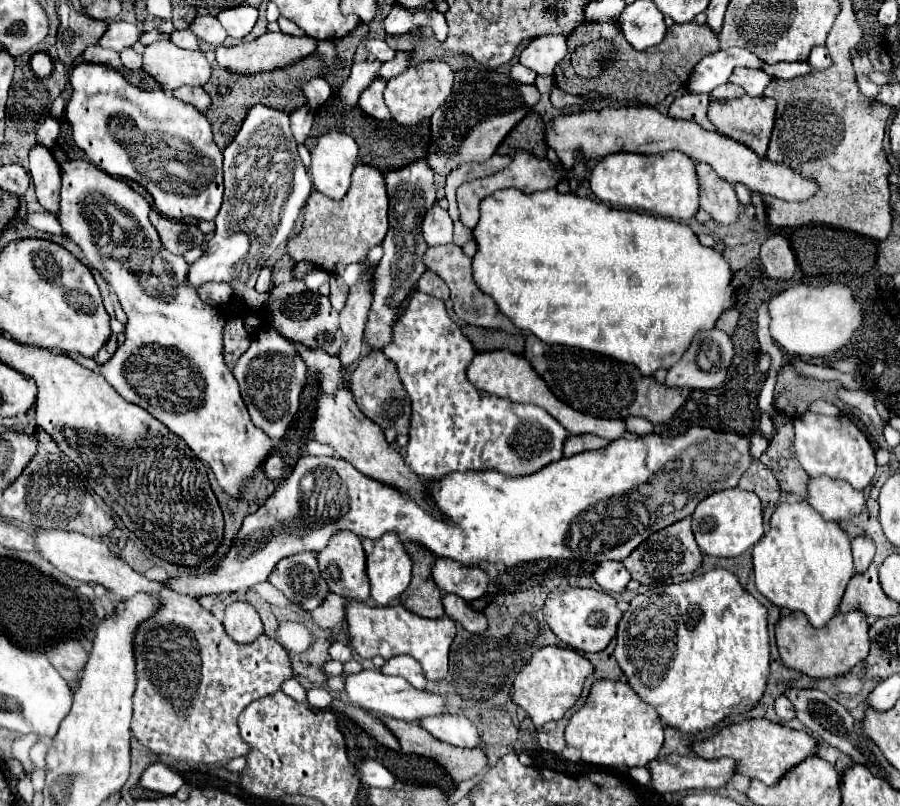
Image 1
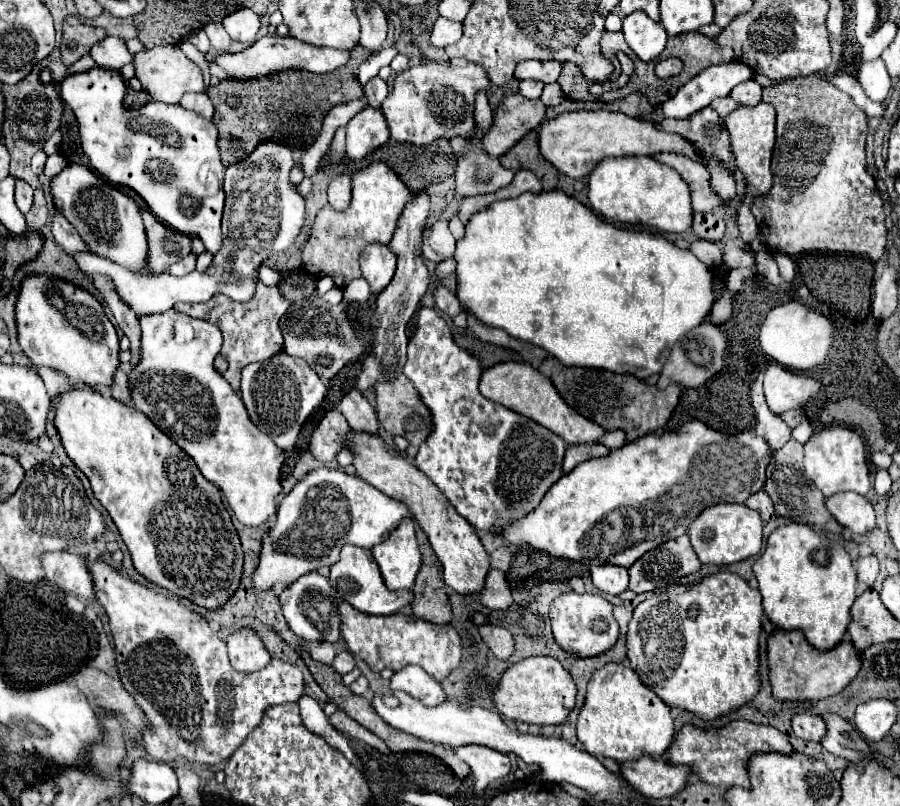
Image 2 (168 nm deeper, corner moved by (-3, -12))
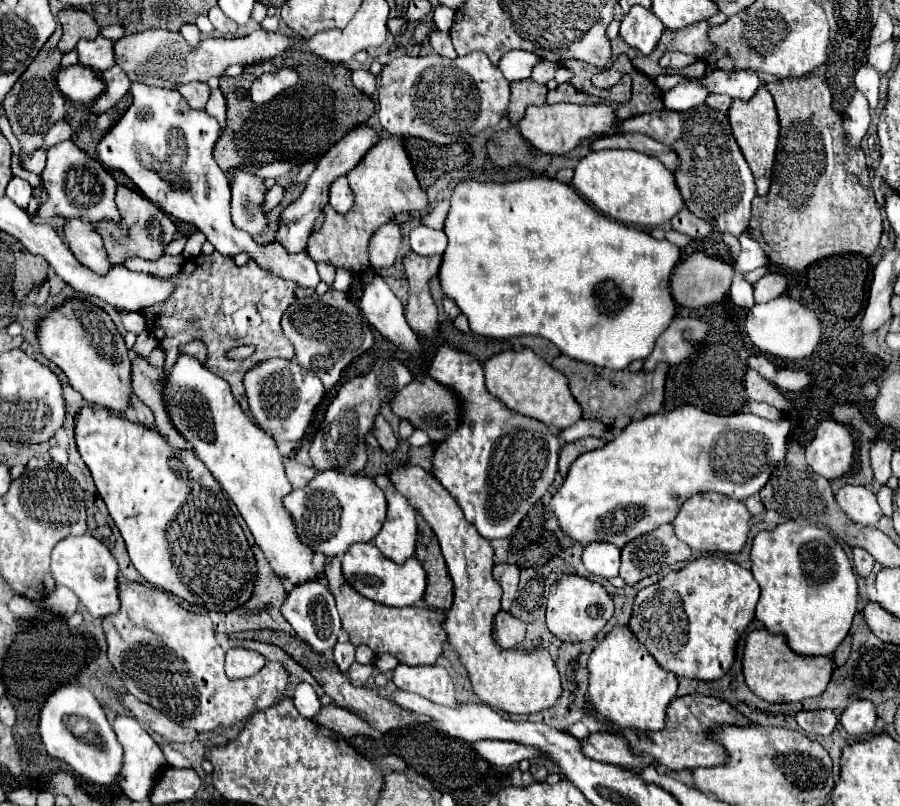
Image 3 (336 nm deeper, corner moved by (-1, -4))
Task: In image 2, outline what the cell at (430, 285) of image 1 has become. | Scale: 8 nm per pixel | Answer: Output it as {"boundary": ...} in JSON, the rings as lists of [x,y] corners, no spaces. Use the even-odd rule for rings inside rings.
{"boundary":[[[438,286],[434,290],[434,306],[438,310],[442,310],[444,314],[448,314],[450,318],[454,318],[456,314],[462,312],[462,306],[460,306],[460,300],[456,298],[456,294],[452,294],[448,288],[444,286]]]}

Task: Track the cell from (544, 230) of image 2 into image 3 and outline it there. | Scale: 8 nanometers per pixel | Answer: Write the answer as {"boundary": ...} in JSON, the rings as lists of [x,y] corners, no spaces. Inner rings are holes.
{"boundary":[[[534,176],[534,178],[522,178],[522,180],[514,180],[514,182],[478,182],[478,180],[466,180],[460,182],[450,196],[450,212],[446,216],[444,222],[444,232],[448,236],[448,248],[442,256],[442,264],[438,270],[438,280],[442,286],[444,296],[448,296],[450,300],[456,302],[456,306],[460,308],[460,312],[468,318],[470,322],[470,330],[474,334],[486,336],[486,338],[512,338],[512,336],[542,336],[550,342],[554,342],[562,354],[580,360],[580,362],[588,362],[594,366],[602,366],[602,368],[610,368],[610,370],[624,370],[630,362],[634,360],[644,360],[652,348],[656,338],[668,328],[670,320],[674,318],[674,300],[670,296],[670,272],[674,268],[674,264],[678,264],[680,260],[680,248],[670,244],[668,240],[656,240],[650,234],[636,230],[632,226],[624,226],[618,224],[616,220],[610,220],[602,214],[598,214],[590,204],[586,204],[568,184],[558,182],[554,178],[544,178],[544,176]],[[612,284],[616,288],[616,292],[620,294],[624,302],[616,302],[614,310],[604,310],[600,308],[600,298],[598,298],[598,288]]]}

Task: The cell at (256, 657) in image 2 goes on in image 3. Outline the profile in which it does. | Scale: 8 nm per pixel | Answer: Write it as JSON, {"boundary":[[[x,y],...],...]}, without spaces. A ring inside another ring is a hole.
{"boundary":[[[232,648],[226,654],[226,676],[230,680],[248,678],[248,676],[254,676],[264,664],[266,660],[262,660],[258,652],[252,652],[246,648]]]}

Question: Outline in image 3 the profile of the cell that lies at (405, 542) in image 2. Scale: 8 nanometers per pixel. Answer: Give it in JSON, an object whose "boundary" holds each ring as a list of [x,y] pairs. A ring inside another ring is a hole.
{"boundary":[[[386,474],[374,476],[374,482],[386,494],[388,510],[382,530],[376,534],[374,544],[384,552],[386,558],[394,562],[406,562],[414,556],[416,548],[416,510],[410,506],[408,498],[402,496]]]}

